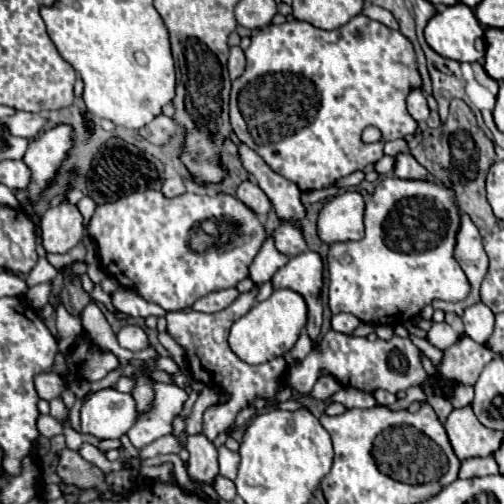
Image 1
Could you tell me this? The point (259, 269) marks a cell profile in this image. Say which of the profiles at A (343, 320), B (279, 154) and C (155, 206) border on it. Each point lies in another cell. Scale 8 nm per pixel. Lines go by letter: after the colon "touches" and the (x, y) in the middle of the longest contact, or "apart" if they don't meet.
A: apart
B: apart
C: touches (254, 257)

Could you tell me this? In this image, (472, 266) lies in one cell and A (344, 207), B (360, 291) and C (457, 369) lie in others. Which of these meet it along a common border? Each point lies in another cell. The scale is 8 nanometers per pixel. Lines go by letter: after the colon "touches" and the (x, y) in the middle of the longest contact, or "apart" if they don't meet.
A: apart
B: touches (460, 267)
C: apart

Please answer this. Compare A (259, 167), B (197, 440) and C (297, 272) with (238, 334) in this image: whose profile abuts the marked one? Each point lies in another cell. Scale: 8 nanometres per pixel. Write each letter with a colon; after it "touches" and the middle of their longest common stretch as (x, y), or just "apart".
A: apart
B: apart
C: touches (303, 300)

